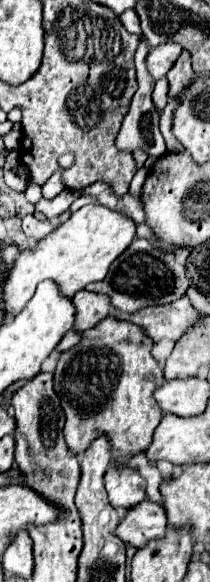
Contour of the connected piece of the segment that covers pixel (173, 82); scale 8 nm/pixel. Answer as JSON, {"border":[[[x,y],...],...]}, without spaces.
{"border":[[[183,49],[183,52],[172,66],[171,72],[167,74],[169,98],[177,98],[181,94],[181,90],[189,84],[189,80],[191,80],[193,75],[191,55],[187,50]]]}

